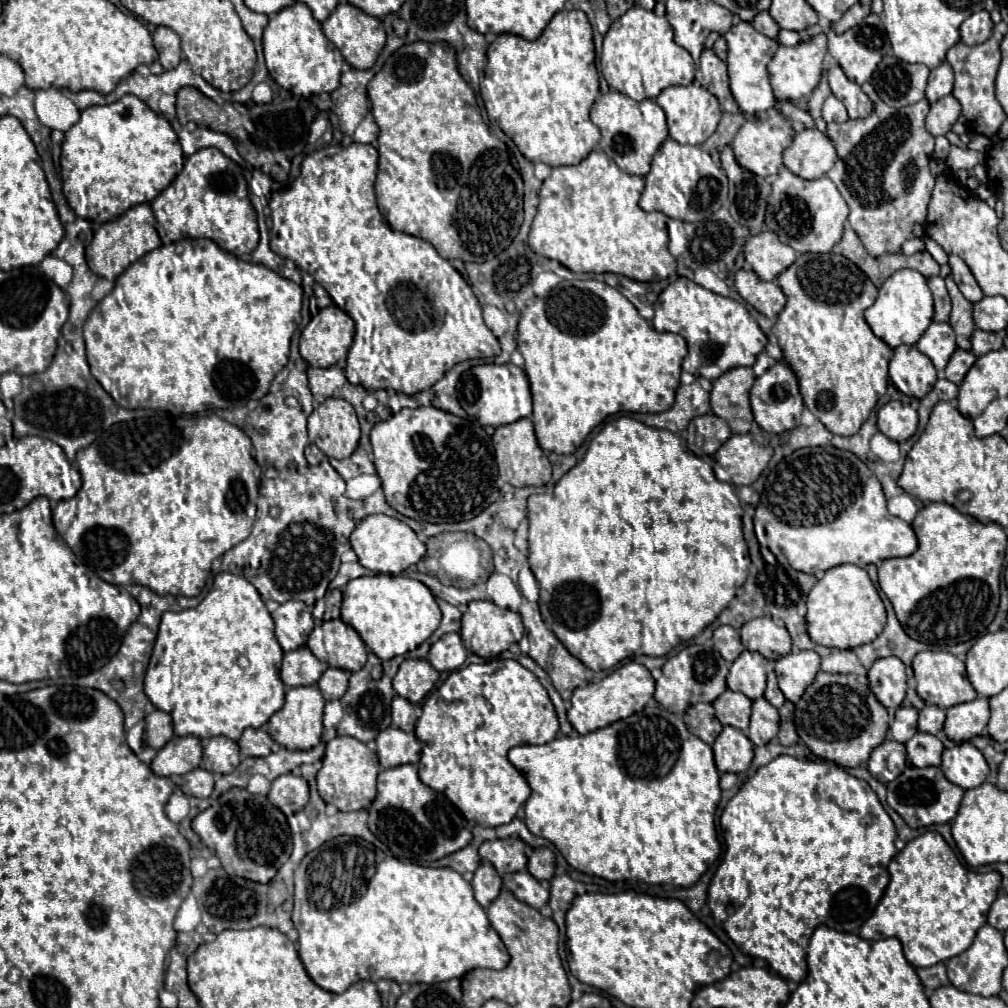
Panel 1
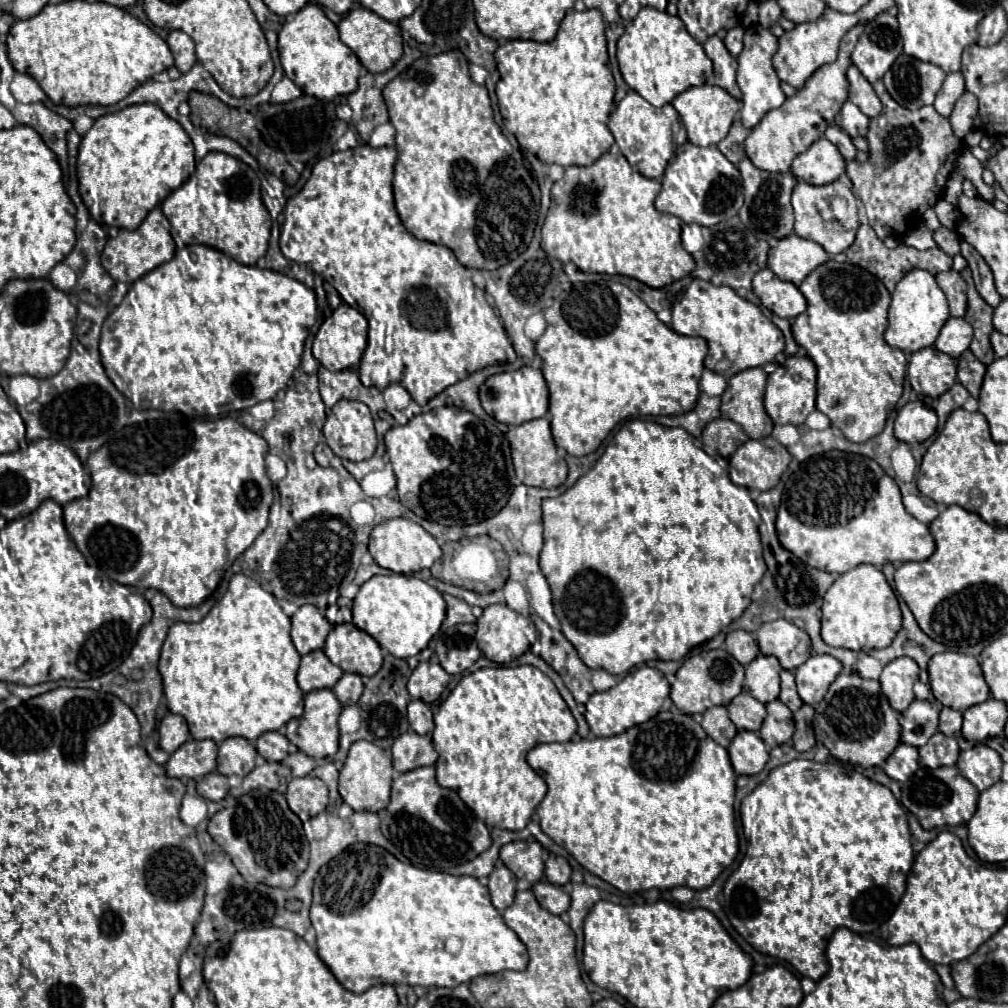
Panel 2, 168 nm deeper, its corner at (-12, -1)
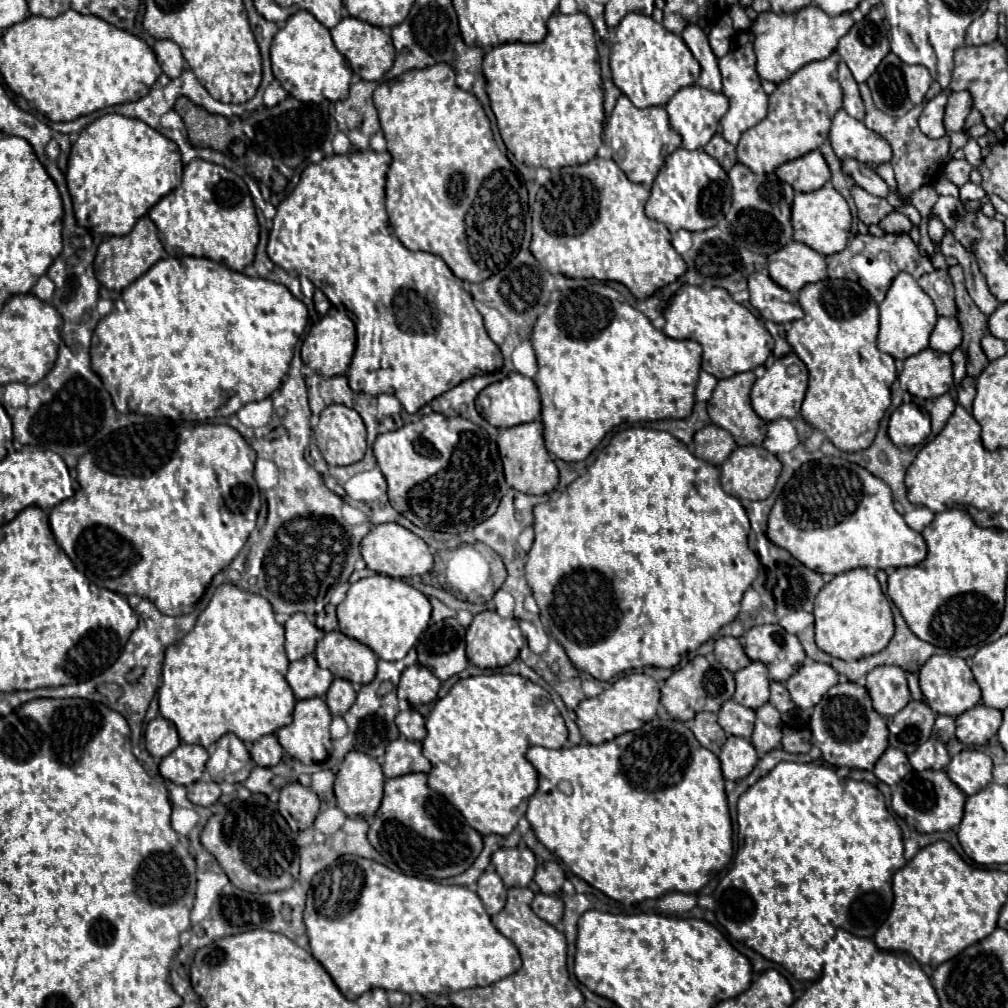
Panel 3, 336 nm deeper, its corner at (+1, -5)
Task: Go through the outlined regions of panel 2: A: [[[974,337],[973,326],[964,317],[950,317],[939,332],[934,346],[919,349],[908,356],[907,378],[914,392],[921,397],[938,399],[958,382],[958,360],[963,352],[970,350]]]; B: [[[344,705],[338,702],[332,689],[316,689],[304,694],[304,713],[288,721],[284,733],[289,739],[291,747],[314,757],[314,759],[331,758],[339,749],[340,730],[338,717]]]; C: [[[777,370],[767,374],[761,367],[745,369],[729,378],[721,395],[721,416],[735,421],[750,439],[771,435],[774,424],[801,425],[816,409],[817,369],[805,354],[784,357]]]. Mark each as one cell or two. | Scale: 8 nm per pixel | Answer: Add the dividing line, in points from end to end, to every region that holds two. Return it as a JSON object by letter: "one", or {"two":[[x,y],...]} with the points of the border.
{"A":{"two":[[933,346],[946,354],[950,354],[957,360]]},"B":"one","C":{"two":[[768,374],[763,394],[763,406],[768,417],[774,423]]}}

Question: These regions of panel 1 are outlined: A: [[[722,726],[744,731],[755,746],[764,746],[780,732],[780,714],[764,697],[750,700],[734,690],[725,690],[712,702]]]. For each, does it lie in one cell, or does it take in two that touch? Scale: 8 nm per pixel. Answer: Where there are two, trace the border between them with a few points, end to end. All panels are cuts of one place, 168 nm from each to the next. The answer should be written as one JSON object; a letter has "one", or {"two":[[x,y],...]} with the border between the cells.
{"A":{"two":[[752,700],[749,723],[745,732]]}}

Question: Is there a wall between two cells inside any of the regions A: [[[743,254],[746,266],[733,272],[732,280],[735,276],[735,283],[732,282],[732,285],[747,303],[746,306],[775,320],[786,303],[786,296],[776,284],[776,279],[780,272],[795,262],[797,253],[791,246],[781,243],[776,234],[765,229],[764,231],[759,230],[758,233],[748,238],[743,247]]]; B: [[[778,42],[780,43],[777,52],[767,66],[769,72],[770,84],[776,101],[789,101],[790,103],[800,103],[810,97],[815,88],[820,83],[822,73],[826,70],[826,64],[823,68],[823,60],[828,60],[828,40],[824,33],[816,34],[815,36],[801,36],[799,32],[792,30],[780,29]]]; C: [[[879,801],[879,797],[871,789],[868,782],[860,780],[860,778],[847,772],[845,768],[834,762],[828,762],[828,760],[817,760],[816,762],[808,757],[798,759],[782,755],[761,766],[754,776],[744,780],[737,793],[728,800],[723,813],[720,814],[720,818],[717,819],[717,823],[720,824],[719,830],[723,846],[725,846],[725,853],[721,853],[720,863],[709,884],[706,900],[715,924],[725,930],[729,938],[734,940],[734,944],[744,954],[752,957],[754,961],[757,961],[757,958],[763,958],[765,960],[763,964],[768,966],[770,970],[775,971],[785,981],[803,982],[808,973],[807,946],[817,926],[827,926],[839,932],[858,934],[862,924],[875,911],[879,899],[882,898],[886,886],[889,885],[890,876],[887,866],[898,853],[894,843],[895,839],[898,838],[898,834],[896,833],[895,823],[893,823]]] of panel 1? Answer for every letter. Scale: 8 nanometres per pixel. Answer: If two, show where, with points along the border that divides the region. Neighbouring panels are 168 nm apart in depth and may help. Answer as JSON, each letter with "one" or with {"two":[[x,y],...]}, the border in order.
{"A":{"two":[[746,267],[749,267],[761,279],[775,281]]},"B":{"two":[[812,37],[808,40],[800,41],[796,45],[780,45]]},"C":"one"}

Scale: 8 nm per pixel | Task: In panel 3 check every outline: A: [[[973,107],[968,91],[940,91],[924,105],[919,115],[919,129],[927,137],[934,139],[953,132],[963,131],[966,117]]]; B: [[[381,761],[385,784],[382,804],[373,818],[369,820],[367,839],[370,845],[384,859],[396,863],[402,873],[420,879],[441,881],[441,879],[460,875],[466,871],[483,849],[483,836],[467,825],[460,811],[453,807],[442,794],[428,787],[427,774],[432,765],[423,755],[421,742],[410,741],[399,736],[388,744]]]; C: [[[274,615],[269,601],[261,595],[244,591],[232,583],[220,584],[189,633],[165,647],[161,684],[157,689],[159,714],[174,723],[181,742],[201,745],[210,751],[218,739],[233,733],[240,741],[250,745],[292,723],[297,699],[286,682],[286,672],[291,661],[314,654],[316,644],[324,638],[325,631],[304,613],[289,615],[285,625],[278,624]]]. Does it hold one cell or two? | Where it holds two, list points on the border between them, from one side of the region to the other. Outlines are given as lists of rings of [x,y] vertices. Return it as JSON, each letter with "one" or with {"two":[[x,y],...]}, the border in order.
{"A":{"two":[[949,92],[942,118],[944,130],[948,134]]},"B":{"two":[[426,774],[421,771],[407,772],[385,778]]},"C":{"two":[[283,625],[284,651],[289,662]]}}

